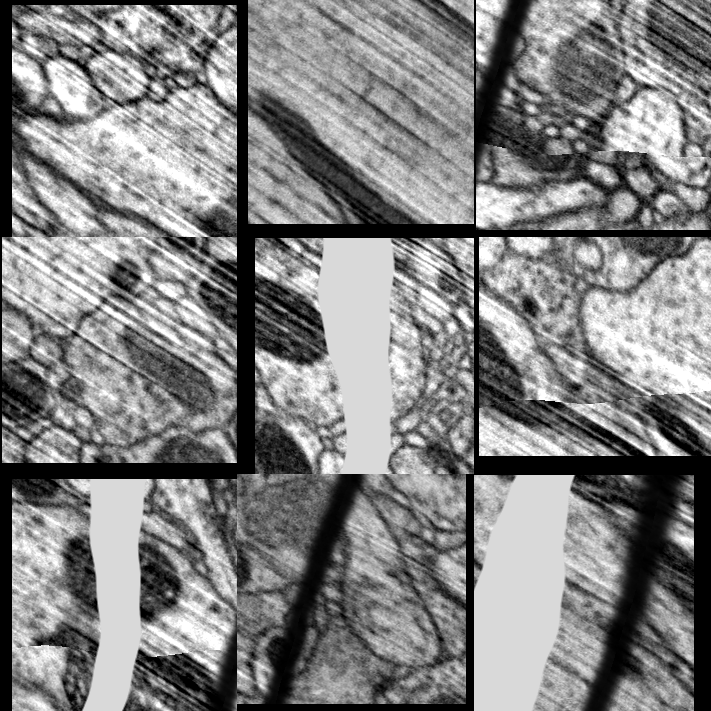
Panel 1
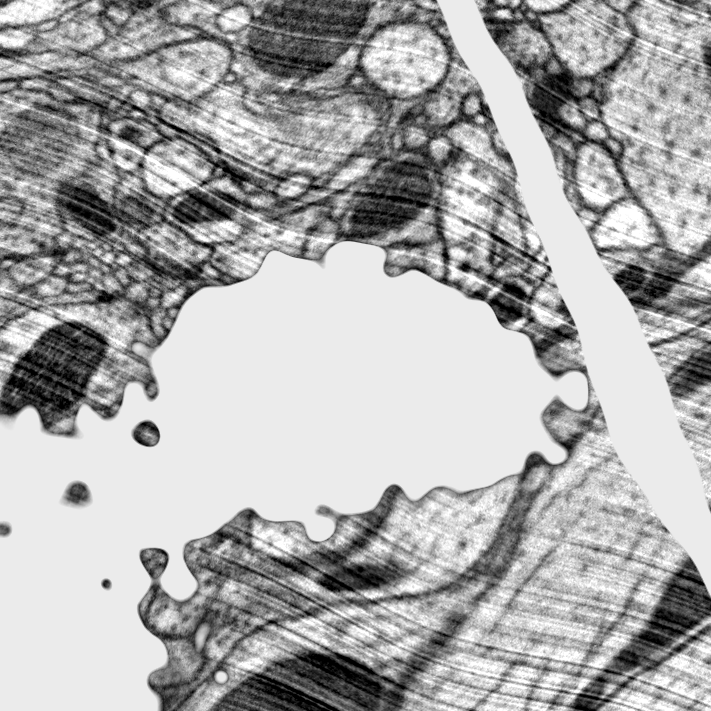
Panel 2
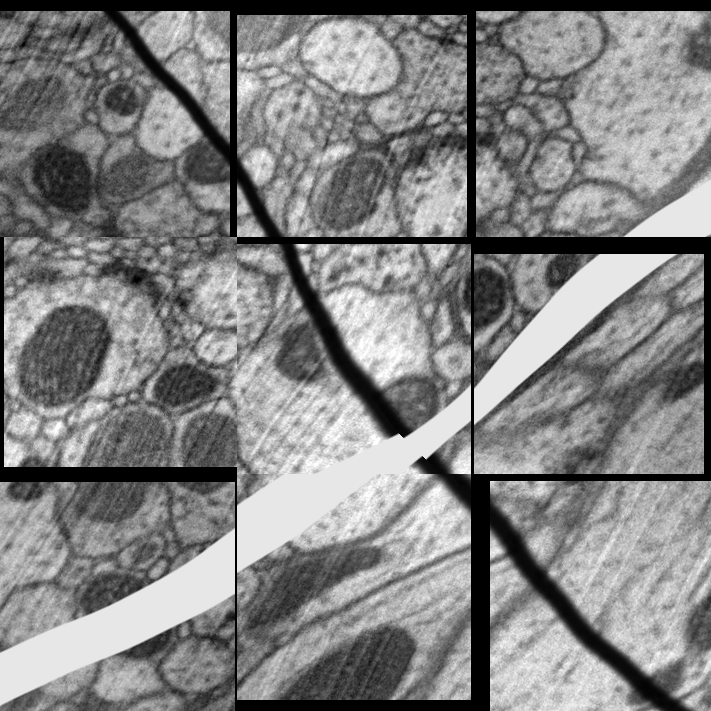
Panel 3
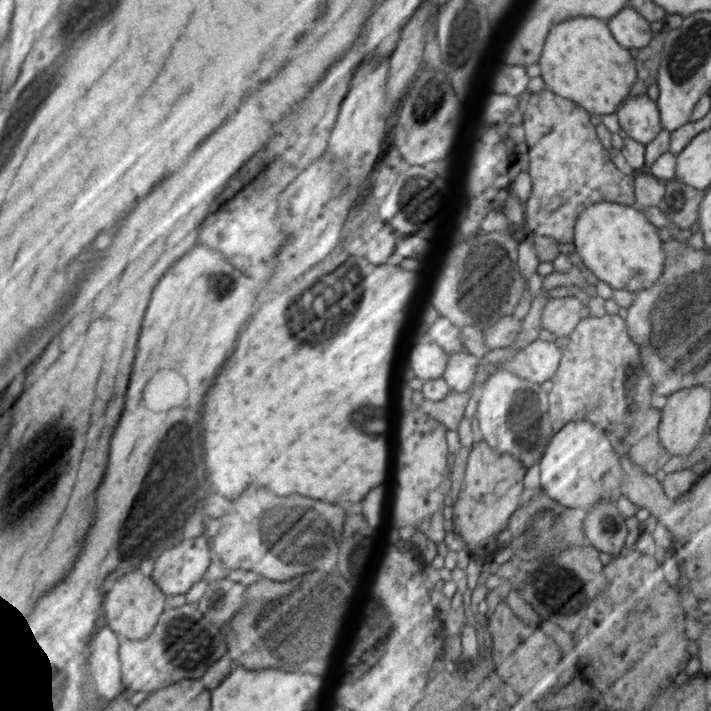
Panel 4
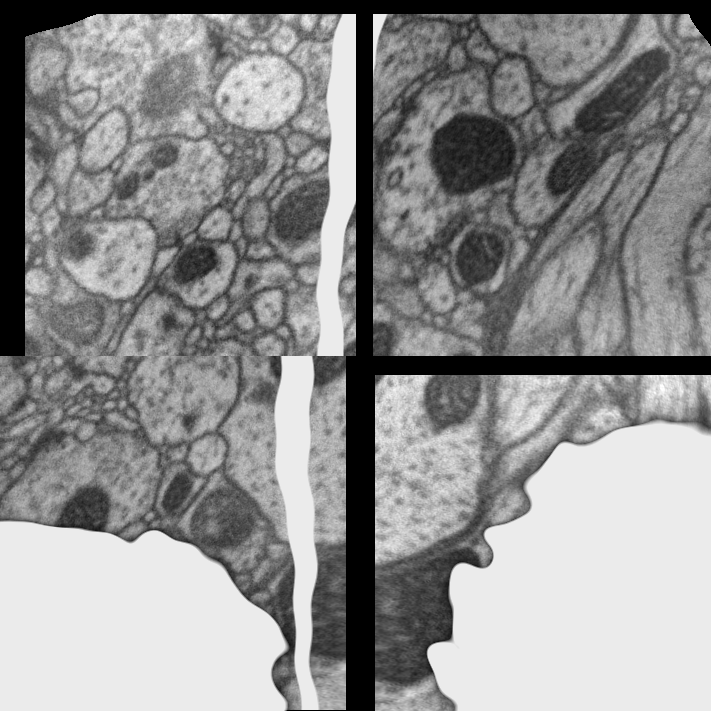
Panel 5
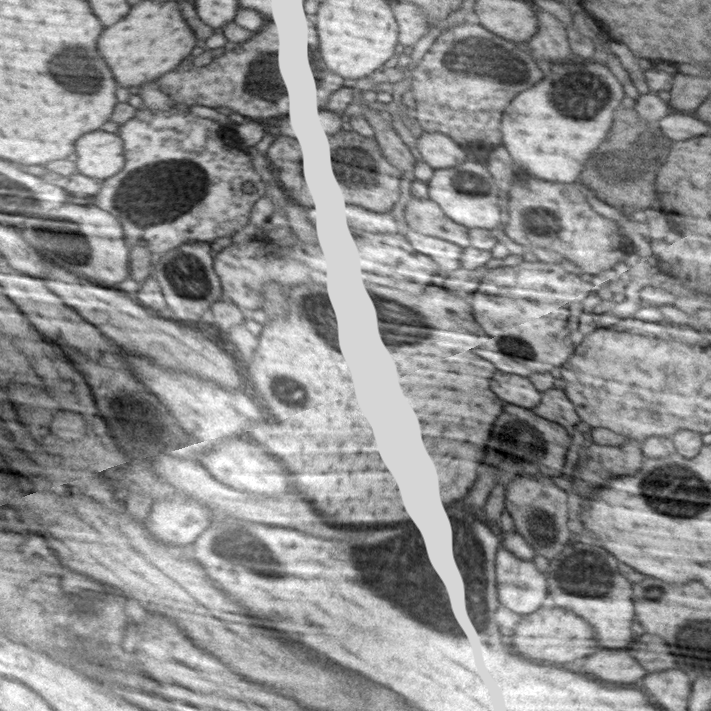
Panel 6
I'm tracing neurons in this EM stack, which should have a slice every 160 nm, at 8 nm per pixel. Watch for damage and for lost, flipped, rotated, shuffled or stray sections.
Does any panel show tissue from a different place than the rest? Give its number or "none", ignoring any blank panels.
none

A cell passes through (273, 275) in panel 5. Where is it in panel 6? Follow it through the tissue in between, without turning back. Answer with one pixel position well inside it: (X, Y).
(423, 218)

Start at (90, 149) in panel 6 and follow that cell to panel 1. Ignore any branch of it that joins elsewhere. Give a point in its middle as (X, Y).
(119, 77)

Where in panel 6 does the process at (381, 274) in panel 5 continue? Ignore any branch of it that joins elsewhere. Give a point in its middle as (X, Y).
(356, 219)

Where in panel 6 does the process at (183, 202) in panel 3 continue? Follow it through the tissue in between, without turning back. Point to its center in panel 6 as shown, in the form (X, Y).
(540, 216)

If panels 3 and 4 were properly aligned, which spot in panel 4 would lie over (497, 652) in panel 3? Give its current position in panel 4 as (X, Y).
(48, 325)

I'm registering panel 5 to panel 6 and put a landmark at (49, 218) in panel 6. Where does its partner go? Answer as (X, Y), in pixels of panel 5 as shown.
(582, 135)

